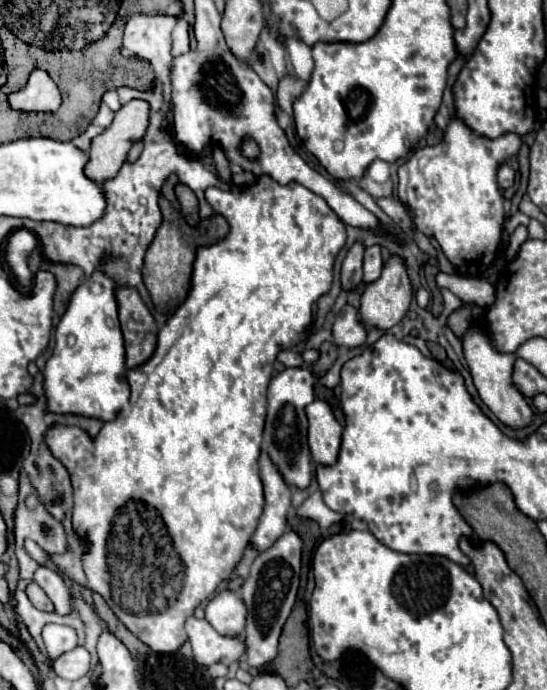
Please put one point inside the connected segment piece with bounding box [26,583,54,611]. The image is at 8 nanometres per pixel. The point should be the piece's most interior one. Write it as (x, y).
(36, 594)

